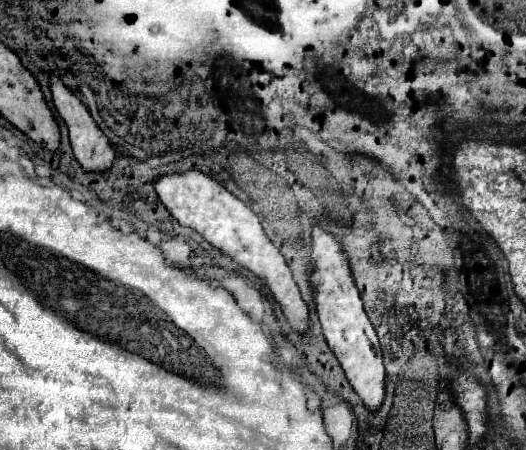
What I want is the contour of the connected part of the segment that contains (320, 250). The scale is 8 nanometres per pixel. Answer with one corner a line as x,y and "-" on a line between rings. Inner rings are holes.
318,225
312,229
312,261
314,271
310,275
310,283
314,287
316,309
324,337
330,349
334,351
336,359
340,361
352,389
360,395
360,399
370,411
378,411
384,401
384,379
386,379
378,335
362,307
362,299
352,281
348,261
342,253
342,245
338,243
338,239
334,239
332,233
324,231

